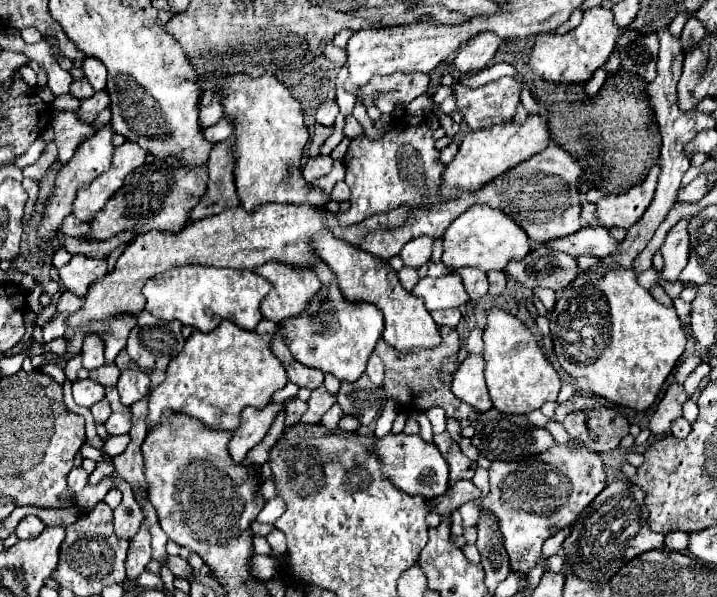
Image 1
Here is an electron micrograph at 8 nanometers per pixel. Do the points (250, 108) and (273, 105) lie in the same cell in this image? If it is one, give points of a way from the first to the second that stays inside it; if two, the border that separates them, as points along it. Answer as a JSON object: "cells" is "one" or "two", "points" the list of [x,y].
{"cells":"one","points":[[264,99]]}

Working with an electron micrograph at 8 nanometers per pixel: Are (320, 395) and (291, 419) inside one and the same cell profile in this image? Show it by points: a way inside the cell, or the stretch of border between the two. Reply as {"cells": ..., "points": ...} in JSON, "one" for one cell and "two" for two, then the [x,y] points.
{"cells":"two","points":[[301,423],[302,416],[306,413],[306,410],[309,408],[308,402]]}

